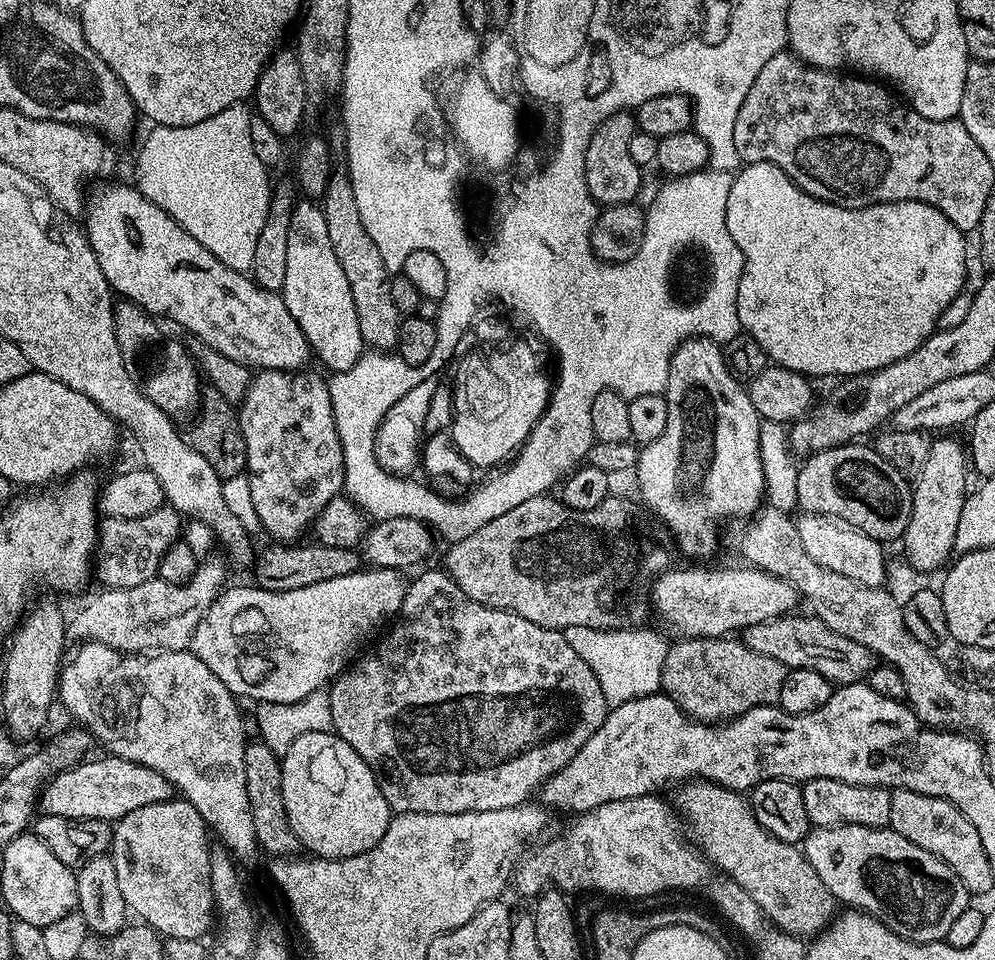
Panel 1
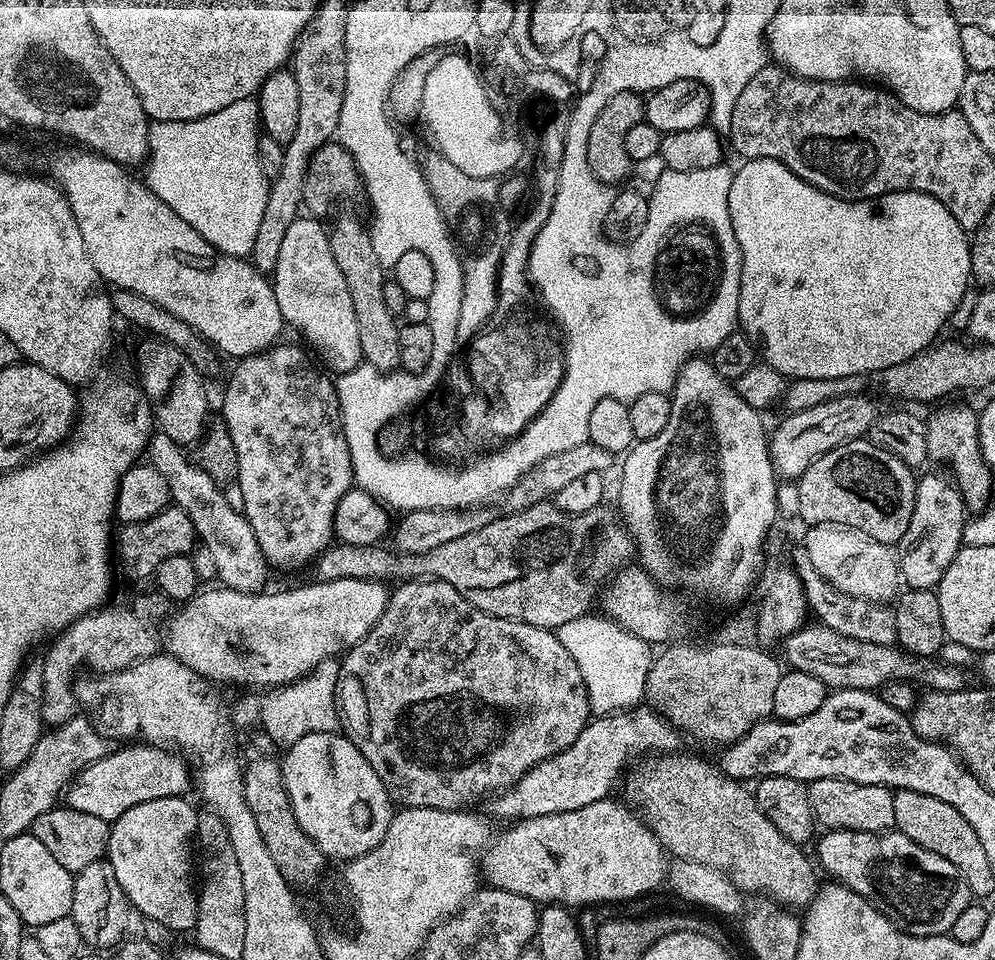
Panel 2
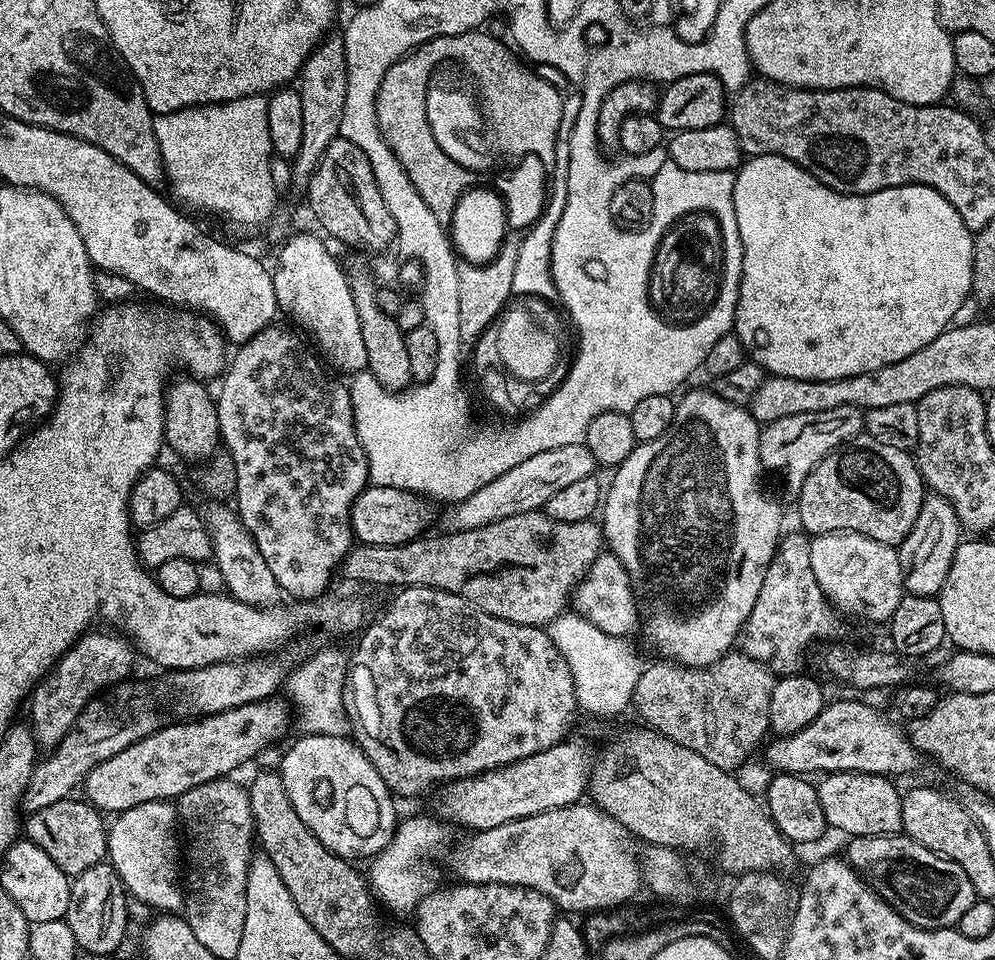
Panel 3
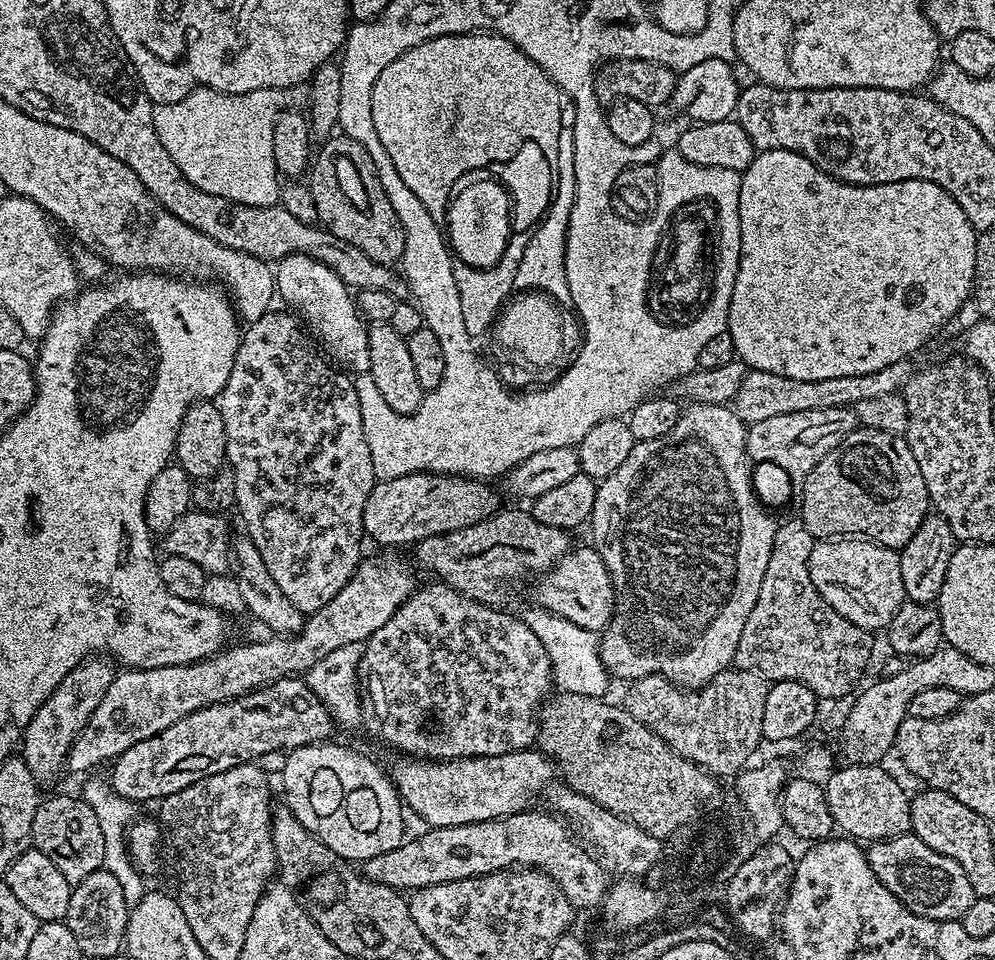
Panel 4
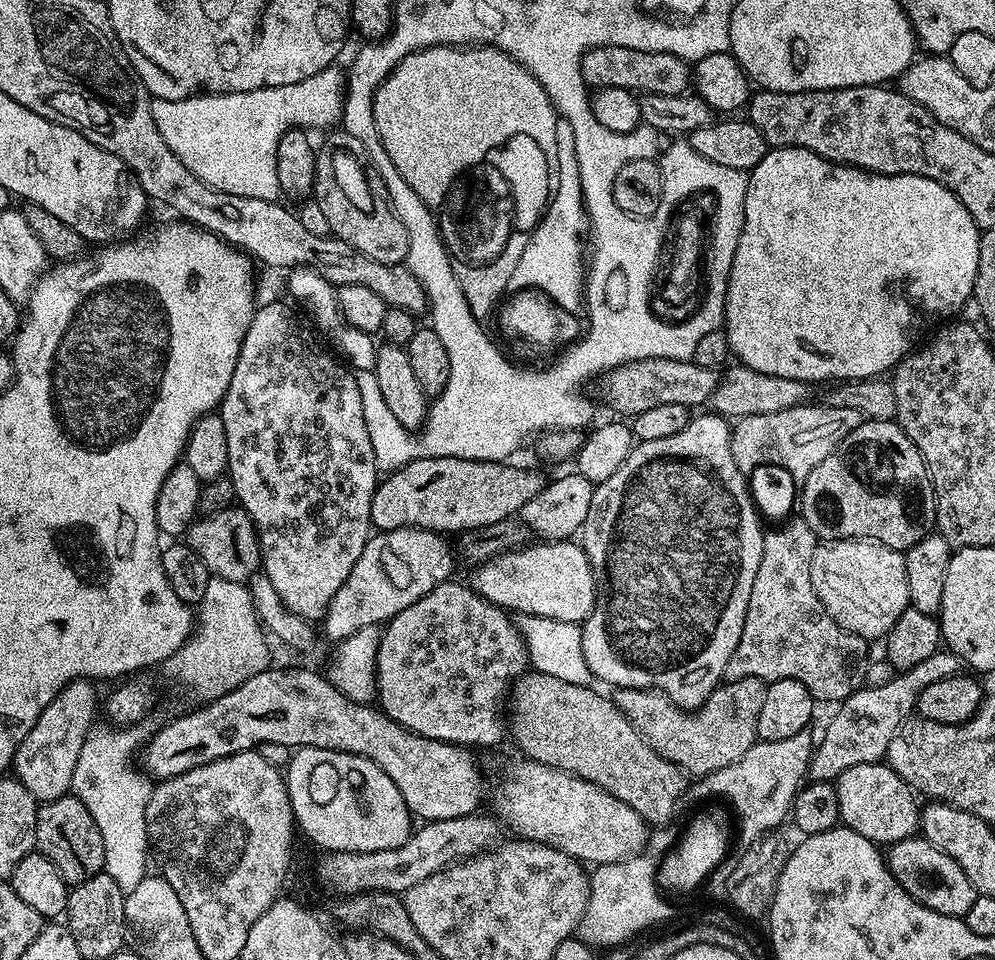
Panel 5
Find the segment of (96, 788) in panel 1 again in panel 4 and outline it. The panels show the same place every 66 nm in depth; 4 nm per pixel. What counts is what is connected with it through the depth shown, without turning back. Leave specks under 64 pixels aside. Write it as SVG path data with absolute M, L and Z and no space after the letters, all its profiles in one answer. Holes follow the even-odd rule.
M287 676L275 680L265 688L256 688L253 692L247 692L233 700L211 704L202 710L194 710L194 714L186 714L186 718L174 722L174 726L166 726L166 730L142 742L134 742L130 750L126 750L111 761L110 783L113 791L127 800L159 802L165 796L176 794L178 790L184 790L186 786L202 778L213 776L222 770L230 770L234 766L259 761L266 754L270 754L270 750L284 752L307 744L327 741L331 737L328 735L331 734L332 728L334 729L334 721L328 708L310 690L307 679Z

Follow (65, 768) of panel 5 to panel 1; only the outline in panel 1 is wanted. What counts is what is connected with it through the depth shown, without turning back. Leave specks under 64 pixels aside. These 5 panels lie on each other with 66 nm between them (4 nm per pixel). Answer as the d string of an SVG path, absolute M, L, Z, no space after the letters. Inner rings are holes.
M214 559L197 563L196 573L185 584L171 584L157 578L142 582L142 586L100 590L81 612L71 614L67 621L67 639L105 644L121 654L185 651L198 622L226 584L225 561Z

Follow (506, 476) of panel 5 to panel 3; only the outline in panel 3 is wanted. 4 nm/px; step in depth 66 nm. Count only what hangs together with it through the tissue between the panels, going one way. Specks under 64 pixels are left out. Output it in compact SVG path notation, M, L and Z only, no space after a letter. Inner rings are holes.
M369 483L367 488L354 498L350 510L352 535L359 543L370 546L398 546L417 539L425 531L428 523L433 523L433 505L425 497L408 492L405 488L378 486Z

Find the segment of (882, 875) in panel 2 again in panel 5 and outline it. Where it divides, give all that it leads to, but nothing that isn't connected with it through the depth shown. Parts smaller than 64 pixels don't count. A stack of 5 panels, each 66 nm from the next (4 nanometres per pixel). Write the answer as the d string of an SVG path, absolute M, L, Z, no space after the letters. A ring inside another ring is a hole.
M914 835L908 840L891 845L887 849L886 859L889 870L902 886L902 890L906 890L910 898L922 902L922 906L938 910L938 914L961 918L967 914L970 906L974 906L977 894L974 886L970 886L970 878L962 874L962 866L958 866L954 858L942 854L942 850L935 848L929 840Z

